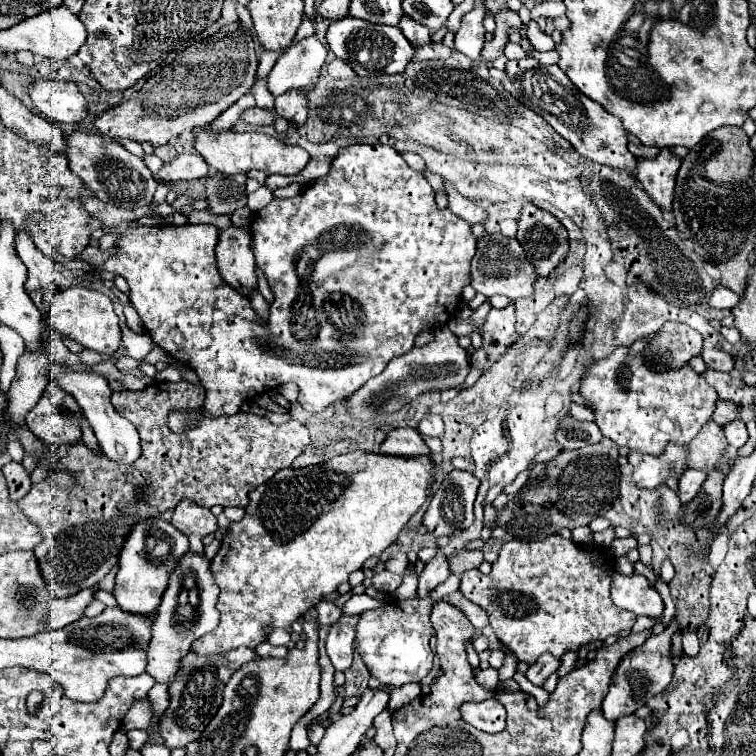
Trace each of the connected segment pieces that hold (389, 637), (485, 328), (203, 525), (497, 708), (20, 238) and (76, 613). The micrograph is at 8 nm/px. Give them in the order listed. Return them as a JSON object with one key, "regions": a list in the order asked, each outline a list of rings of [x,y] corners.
{"regions":[[[[450,575],[446,579],[446,583],[440,583],[426,597],[416,595],[412,599],[386,603],[378,609],[360,613],[360,619],[356,625],[354,647],[360,653],[362,661],[366,663],[370,675],[374,675],[380,683],[384,683],[388,687],[400,687],[400,685],[406,685],[412,681],[418,683],[430,673],[432,659],[434,659],[434,653],[430,649],[430,637],[432,637],[430,611],[432,611],[434,603],[438,603],[438,601],[446,601],[446,603],[452,603],[454,607],[458,607],[462,613],[468,615],[470,623],[478,629],[488,625],[486,611],[482,611],[482,607],[476,607],[474,603],[470,603],[460,593],[458,585],[460,585],[460,579],[456,575]]],[[[508,305],[504,309],[492,309],[486,315],[486,321],[482,325],[482,347],[474,349],[470,345],[466,349],[472,367],[478,367],[482,373],[486,373],[514,343],[516,333],[514,311],[516,311],[514,305]]],[[[182,499],[172,515],[172,525],[180,529],[190,539],[190,549],[198,555],[204,555],[202,537],[208,533],[214,533],[218,529],[216,517],[210,513],[210,509],[190,501]]],[[[486,699],[480,703],[464,703],[462,719],[486,733],[500,733],[506,727],[506,709],[496,699]]],[[[18,233],[16,235],[16,253],[20,257],[20,261],[28,267],[28,279],[24,283],[24,291],[32,293],[32,291],[40,291],[44,287],[48,287],[54,281],[54,263],[50,257],[42,255],[34,243],[28,239],[26,233]]],[[[90,587],[86,591],[78,591],[78,595],[66,599],[54,599],[48,615],[50,629],[62,629],[84,615],[84,609],[94,601],[94,593],[98,587]]]]}

